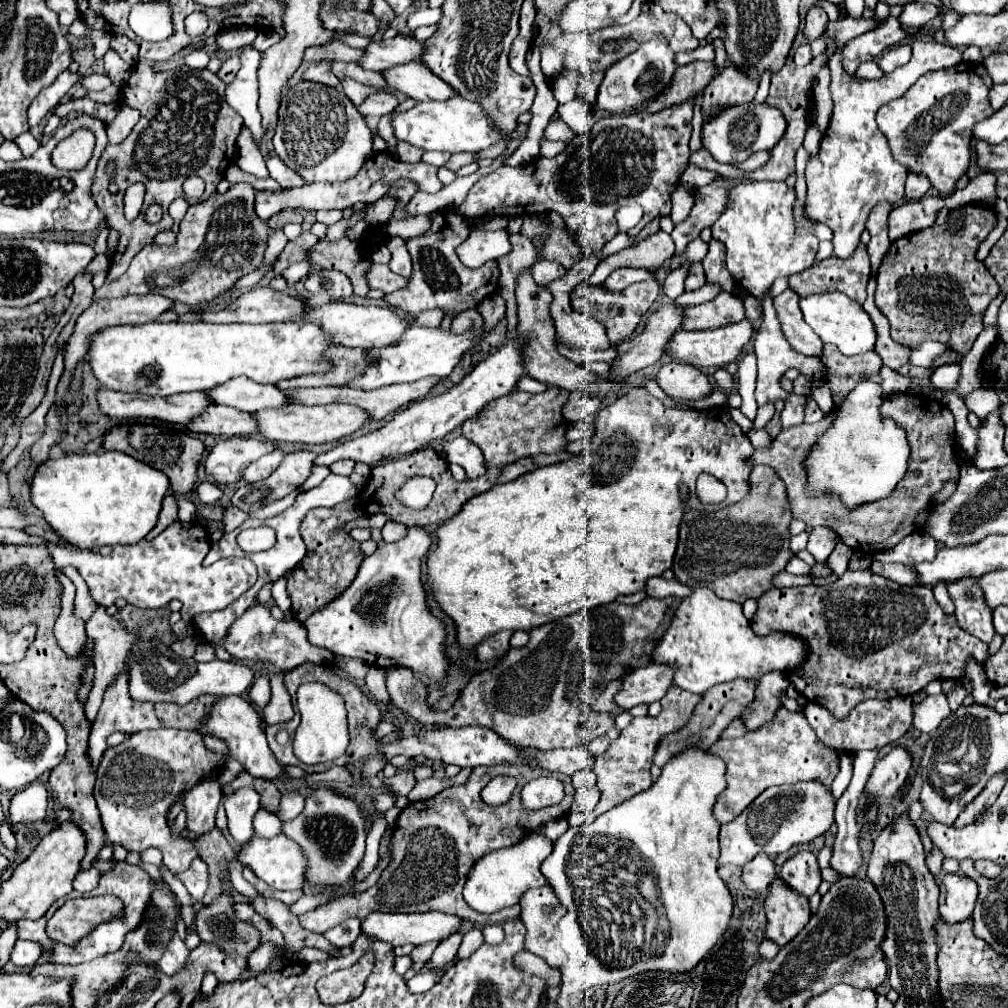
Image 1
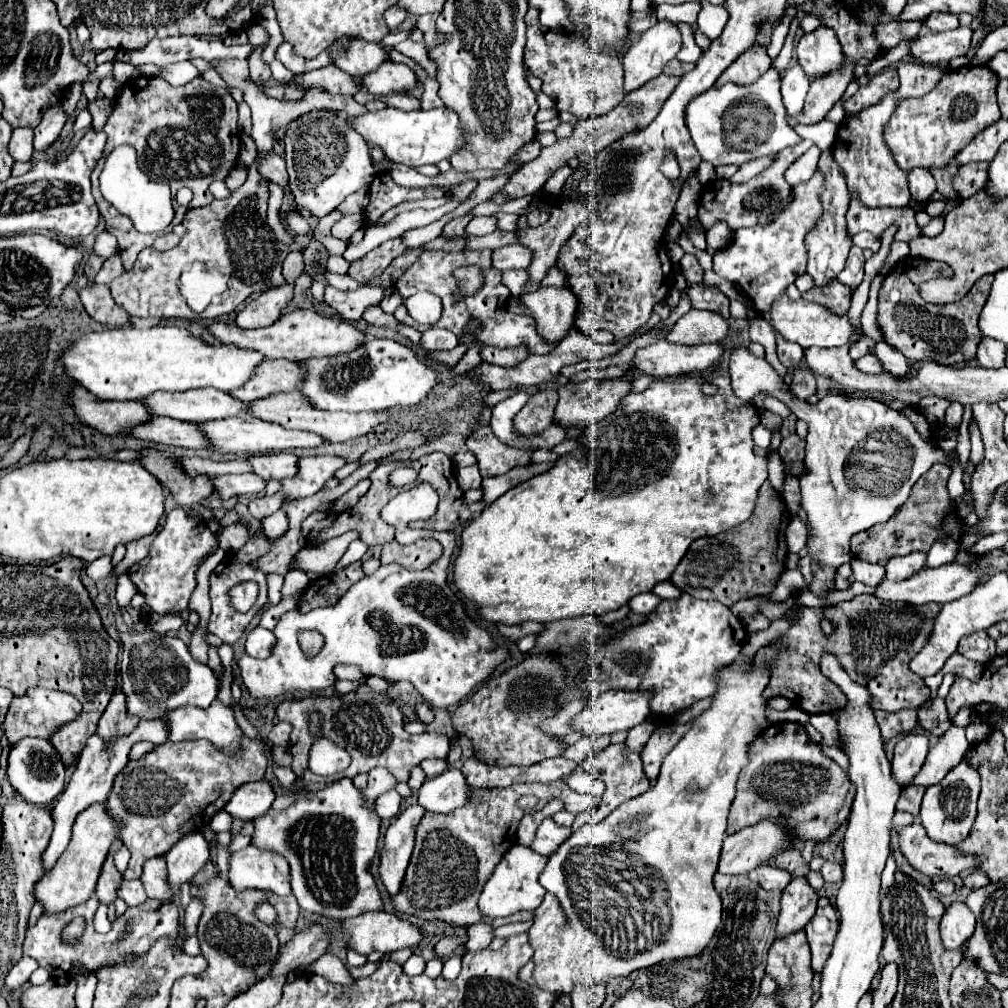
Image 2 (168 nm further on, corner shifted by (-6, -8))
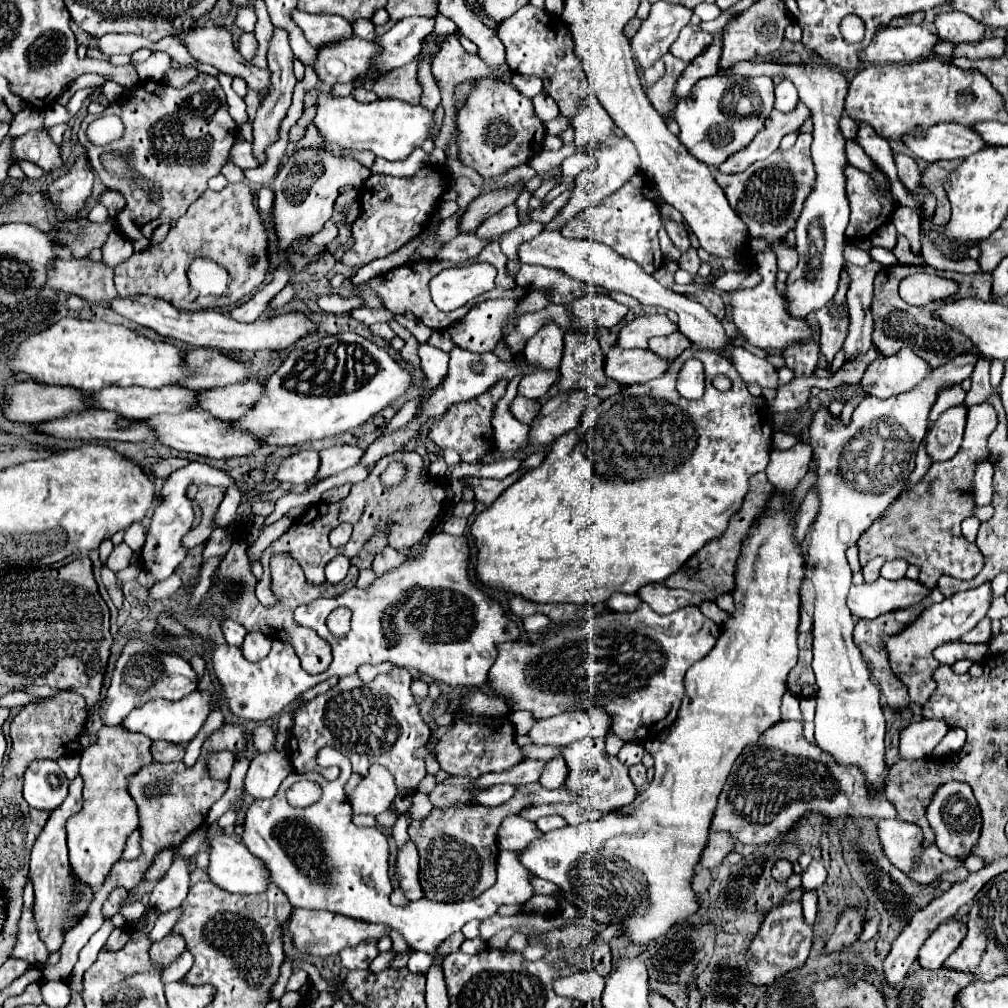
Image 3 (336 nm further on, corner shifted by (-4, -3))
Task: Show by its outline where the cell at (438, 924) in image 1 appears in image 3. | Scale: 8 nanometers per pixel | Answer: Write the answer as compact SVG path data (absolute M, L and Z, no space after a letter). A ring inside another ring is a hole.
M302 908L292 910L290 932L292 932L292 942L298 948L298 952L302 952L302 954L308 952L314 956L332 956L348 946L356 946L356 944L364 942L364 938L380 940L390 934L388 926L356 922L354 918L344 918L342 914L332 914L332 912L324 912L324 910L302 910Z

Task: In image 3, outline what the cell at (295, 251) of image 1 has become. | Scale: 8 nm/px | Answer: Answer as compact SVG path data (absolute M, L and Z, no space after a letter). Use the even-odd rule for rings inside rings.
M318 296L318 306L324 312L332 312L332 314L348 314L350 308L356 308L358 300L356 298L340 298L340 296Z

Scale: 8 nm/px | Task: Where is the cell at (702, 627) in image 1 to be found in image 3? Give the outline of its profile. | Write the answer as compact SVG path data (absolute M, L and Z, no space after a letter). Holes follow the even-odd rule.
M640 604L634 612L604 612L594 620L566 624L558 632L552 630L540 636L534 644L520 640L500 644L498 658L488 676L492 686L512 700L512 710L530 710L536 720L586 708L590 702L614 716L612 732L622 740L648 740L670 728L676 720L684 698L684 674L716 646L720 630L722 626L704 616L698 606L686 606L674 614L660 616L648 604Z

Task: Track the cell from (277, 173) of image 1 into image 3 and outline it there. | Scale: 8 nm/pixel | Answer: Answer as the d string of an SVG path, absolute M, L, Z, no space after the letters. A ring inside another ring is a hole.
M242 142L230 150L230 162L234 162L238 168L258 168L256 158L252 154L252 142Z

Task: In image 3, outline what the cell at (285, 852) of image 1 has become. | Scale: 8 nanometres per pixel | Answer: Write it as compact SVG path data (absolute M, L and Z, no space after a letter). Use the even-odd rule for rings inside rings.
M218 834L210 842L208 876L216 886L220 886L228 892L236 892L236 894L260 894L270 884L270 874L266 870L264 862L260 862L260 858L250 854L242 842L238 842L236 838L230 838L226 834Z

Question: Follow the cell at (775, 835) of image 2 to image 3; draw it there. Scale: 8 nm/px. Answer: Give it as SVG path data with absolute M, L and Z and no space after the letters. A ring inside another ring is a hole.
M712 832L710 838L708 838L708 844L702 852L702 858L700 858L700 864L706 866L706 868L714 868L714 866L720 866L724 862L724 858L734 852L734 844L736 844L736 838L728 832Z

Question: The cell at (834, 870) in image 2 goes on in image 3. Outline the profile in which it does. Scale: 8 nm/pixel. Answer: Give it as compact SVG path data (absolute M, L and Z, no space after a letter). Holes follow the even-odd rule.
M812 862L804 872L802 872L802 888L806 890L818 890L826 880L826 870L820 862Z

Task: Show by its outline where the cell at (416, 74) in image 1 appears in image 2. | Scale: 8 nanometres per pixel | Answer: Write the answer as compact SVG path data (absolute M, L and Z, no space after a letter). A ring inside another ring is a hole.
M384 61L378 65L378 69L362 75L356 79L360 87L364 87L368 93L382 97L382 95L392 95L398 91L412 91L416 85L416 75L408 65L394 63L394 61Z

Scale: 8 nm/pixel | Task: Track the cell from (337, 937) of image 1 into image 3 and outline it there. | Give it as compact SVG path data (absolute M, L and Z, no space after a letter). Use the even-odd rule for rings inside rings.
M370 938L355 947L345 948L340 952L342 964L348 970L366 970L370 962L378 956L377 942L375 938Z

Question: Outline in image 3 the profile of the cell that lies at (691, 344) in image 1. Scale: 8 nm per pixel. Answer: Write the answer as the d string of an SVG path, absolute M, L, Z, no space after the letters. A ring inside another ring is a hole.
M614 348L606 354L606 362L604 362L606 376L610 376L612 380L624 386L644 384L648 380L660 378L662 374L668 372L668 366L672 366L672 362L662 360L660 356L652 354L652 350L648 348L644 350L642 348L632 348L632 350Z

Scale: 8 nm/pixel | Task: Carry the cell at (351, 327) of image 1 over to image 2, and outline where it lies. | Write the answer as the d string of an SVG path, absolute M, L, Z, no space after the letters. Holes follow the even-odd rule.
M292 309L290 313L284 311L278 321L274 321L268 327L262 329L240 329L234 323L214 321L208 331L222 343L222 345L234 345L240 349L252 349L262 353L266 359L278 359L284 357L288 361L302 361L308 357L326 357L326 355L338 355L342 351L352 351L354 347L362 345L364 335L344 319L332 315L324 317L310 309Z

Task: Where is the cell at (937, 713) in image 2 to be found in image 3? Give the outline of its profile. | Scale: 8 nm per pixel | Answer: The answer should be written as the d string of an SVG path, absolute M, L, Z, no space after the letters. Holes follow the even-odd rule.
M984 582L974 590L958 592L950 598L944 598L940 604L932 604L916 618L916 622L912 622L912 626L908 626L898 636L884 640L890 654L890 666L898 674L898 678L908 686L914 704L926 706L928 698L932 696L932 690L936 688L936 680L932 678L932 674L936 672L936 666L940 666L940 662L936 662L932 650L944 642L958 642L988 614L992 600L994 596L992 596L990 582Z

